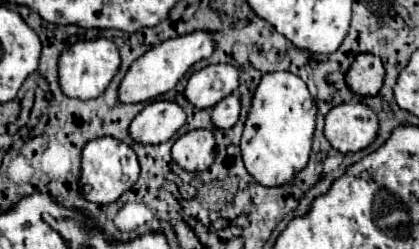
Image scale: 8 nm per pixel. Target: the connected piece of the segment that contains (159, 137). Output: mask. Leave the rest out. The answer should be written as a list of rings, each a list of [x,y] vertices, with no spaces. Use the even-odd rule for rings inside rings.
[[[172,101],[148,103],[130,123],[128,133],[136,143],[158,145],[168,141],[186,121],[186,113]]]

